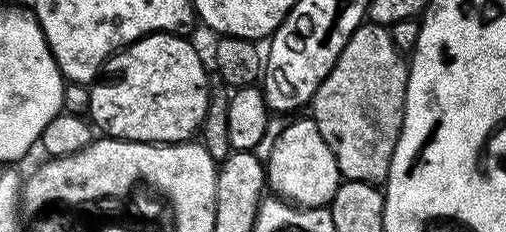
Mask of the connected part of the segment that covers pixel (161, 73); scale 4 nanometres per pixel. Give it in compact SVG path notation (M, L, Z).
M178 32L146 34L107 60L105 77L89 87L88 107L89 121L97 129L99 126L105 137L169 144L191 141L201 131L212 78L206 75L197 48L182 36Z

